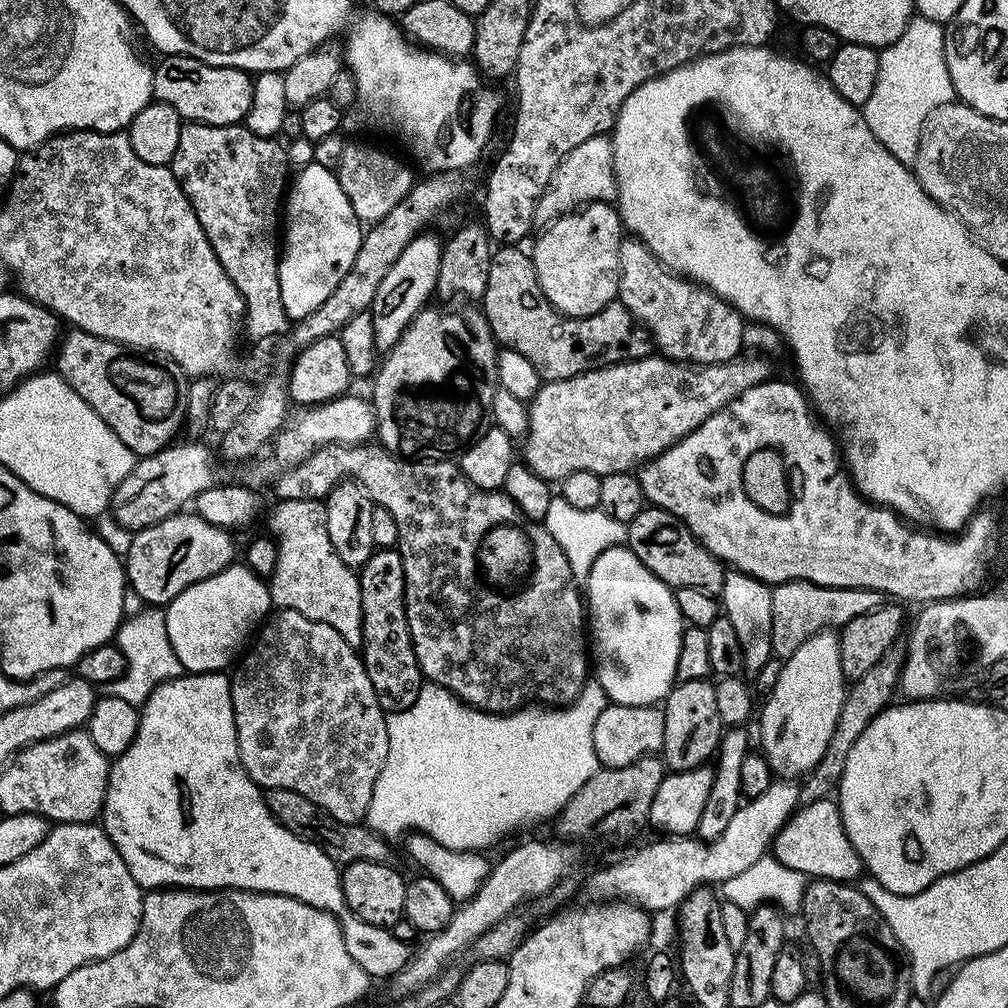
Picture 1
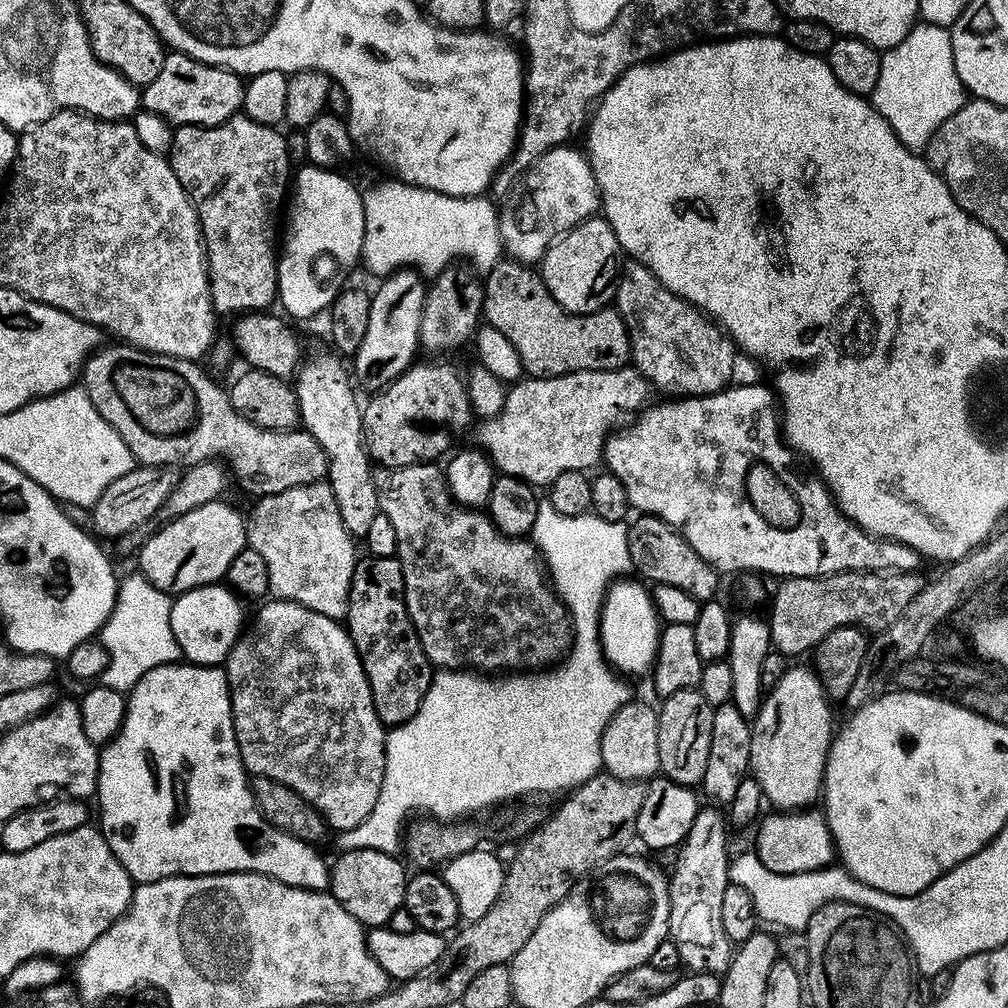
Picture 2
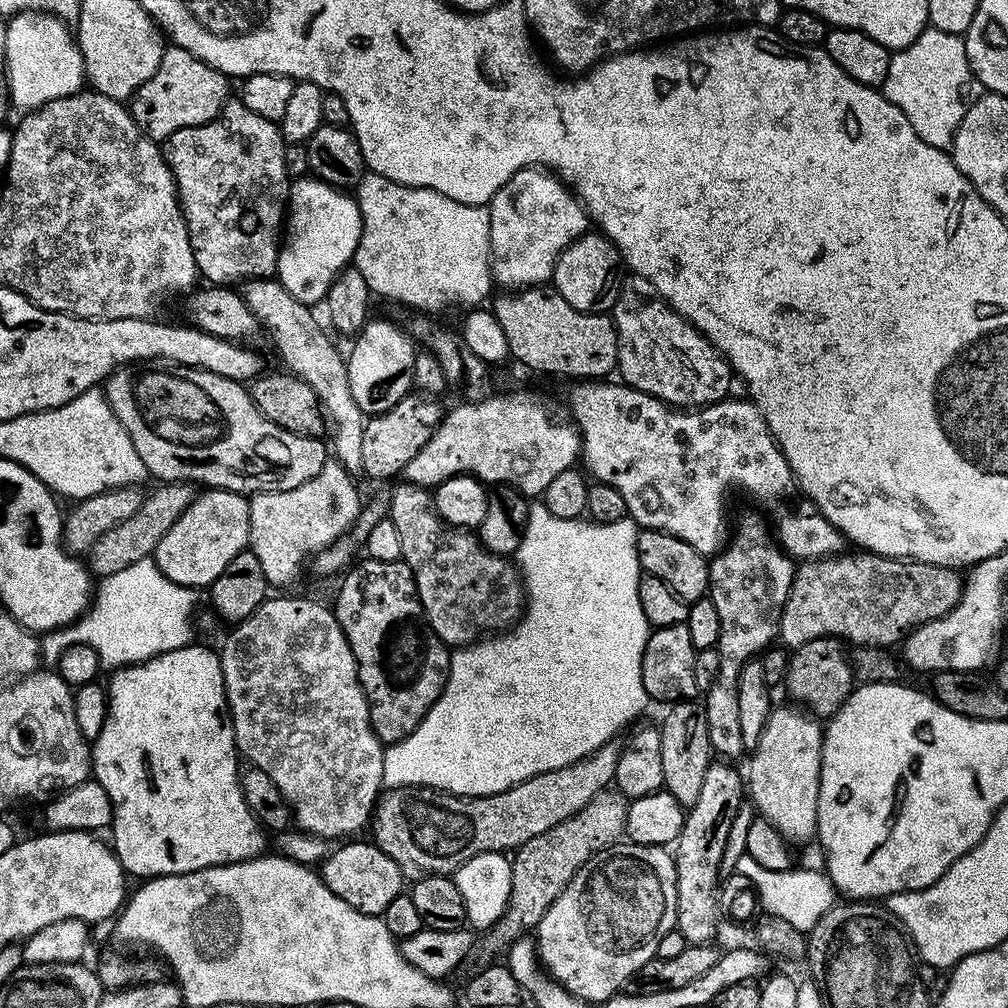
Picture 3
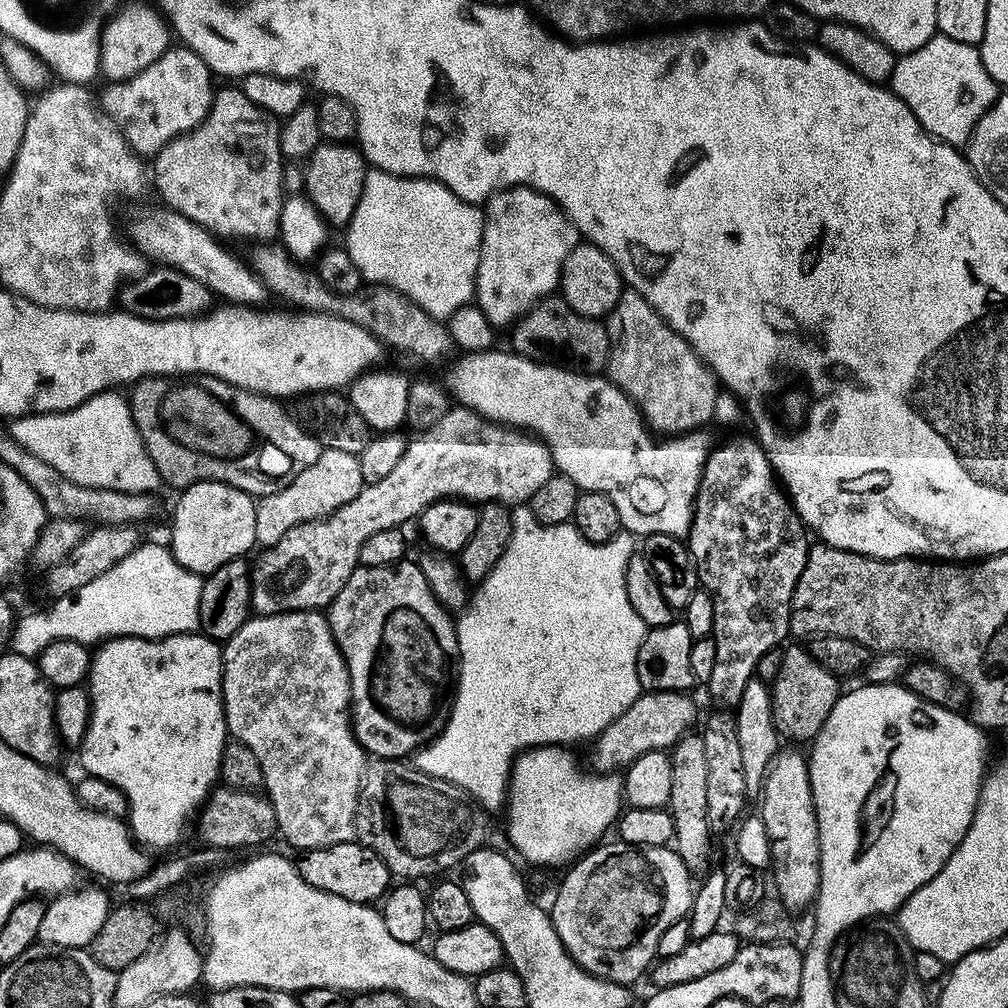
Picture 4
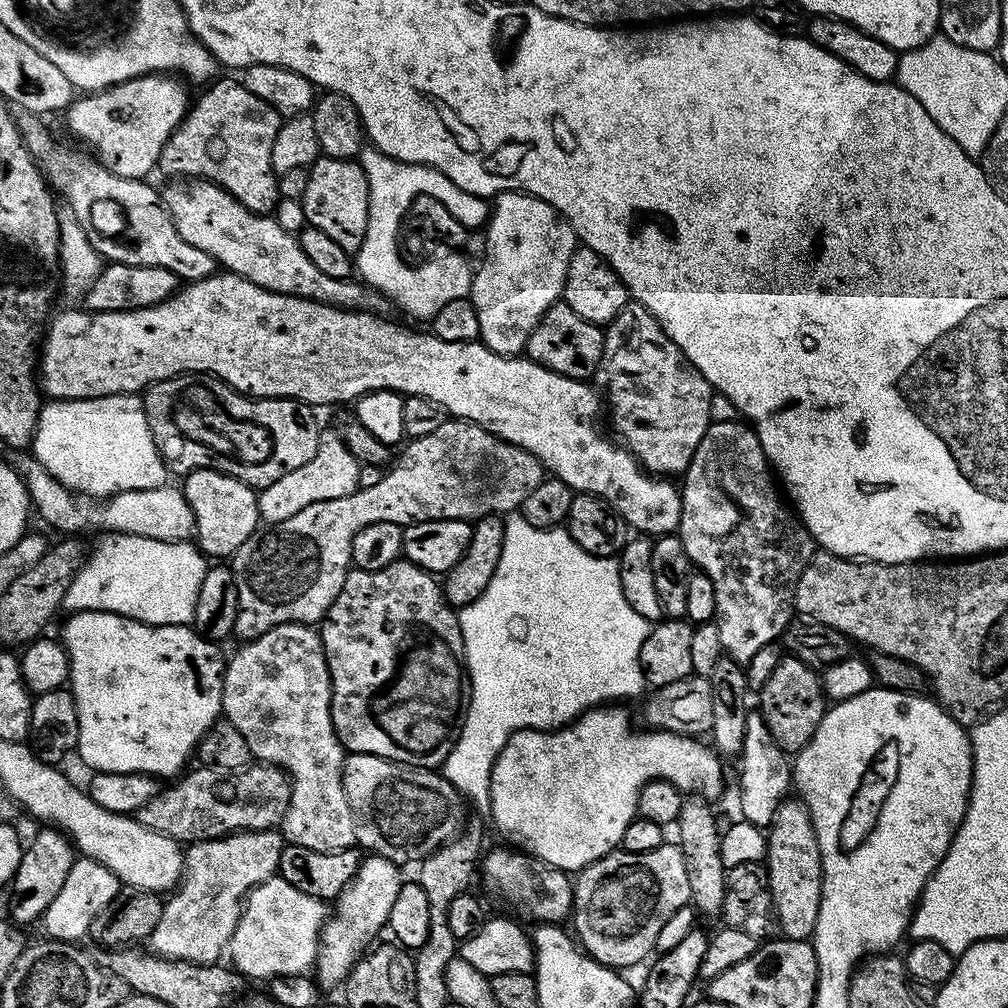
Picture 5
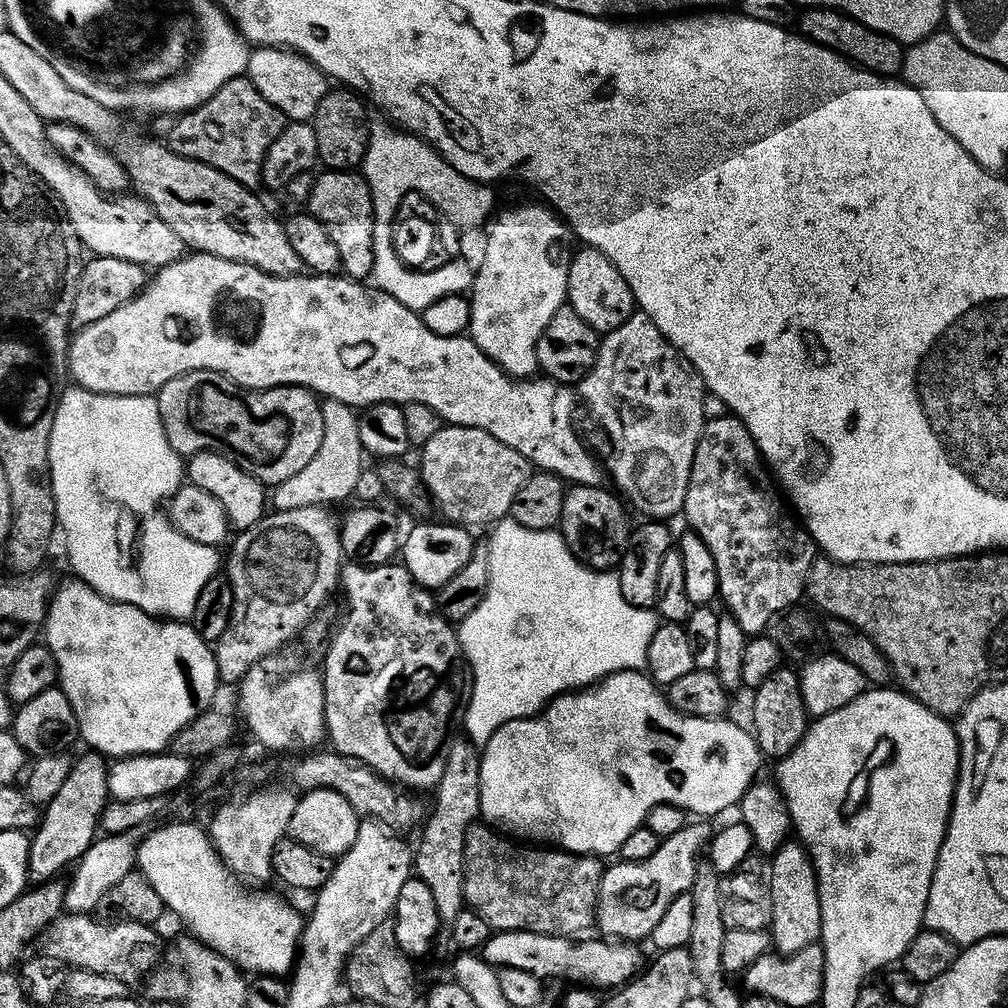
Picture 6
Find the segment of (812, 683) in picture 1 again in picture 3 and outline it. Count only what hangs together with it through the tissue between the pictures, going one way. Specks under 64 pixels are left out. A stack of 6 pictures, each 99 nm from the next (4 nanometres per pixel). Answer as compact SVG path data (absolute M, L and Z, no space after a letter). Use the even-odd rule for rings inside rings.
M773 707L766 722L766 730L762 730L762 738L758 738L754 751L747 757L746 796L762 819L770 822L770 826L774 826L774 830L778 830L778 834L782 834L789 845L796 846L808 844L811 840L813 843L817 839L824 733L819 719L799 707L791 707Z

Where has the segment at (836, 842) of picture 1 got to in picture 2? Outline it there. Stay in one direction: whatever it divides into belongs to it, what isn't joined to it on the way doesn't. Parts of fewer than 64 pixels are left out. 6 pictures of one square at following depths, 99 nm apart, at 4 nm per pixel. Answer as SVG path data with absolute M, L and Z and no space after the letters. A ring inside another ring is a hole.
M776 810L771 814L773 816L765 815L755 825L754 851L762 866L766 866L766 870L774 870L774 874L802 874L829 867L833 863L834 845L823 811Z

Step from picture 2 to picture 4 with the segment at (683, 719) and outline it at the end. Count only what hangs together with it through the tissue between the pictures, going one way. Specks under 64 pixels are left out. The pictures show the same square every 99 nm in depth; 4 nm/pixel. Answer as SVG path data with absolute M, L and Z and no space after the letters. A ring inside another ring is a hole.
M689 734L673 744L670 749L672 757L672 781L670 789L670 802L667 809L672 813L674 822L674 850L688 867L689 873L696 874L699 868L707 869L708 855L712 848L710 842L714 839L712 827L707 820L706 802L706 748L700 734Z

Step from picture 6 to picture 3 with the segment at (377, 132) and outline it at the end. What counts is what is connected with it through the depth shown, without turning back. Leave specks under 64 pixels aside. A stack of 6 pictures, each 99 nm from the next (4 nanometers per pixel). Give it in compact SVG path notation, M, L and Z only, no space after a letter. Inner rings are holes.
M373 172L361 176L360 183L355 185L354 195L362 218L362 234L356 247L354 267L362 270L366 286L370 286L377 297L385 296L388 300L409 304L420 314L437 314L451 304L483 305L493 295L487 207L454 202L454 198L446 198L446 194L438 194L429 188L402 186Z

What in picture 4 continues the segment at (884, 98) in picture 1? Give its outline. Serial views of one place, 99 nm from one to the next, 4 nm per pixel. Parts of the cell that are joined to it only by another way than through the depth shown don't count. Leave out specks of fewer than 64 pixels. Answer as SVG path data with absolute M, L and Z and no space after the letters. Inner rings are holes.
M939 34L931 36L918 50L903 53L897 59L890 88L910 106L914 118L931 136L953 146L967 145L978 118L986 114L998 95L996 80L982 66L979 47Z

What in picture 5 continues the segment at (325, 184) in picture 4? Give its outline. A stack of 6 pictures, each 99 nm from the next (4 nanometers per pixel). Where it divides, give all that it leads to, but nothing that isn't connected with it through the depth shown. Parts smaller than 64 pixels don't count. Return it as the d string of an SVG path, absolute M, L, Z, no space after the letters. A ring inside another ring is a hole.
M321 155L308 168L309 181L301 197L300 207L304 210L307 227L323 230L333 242L338 242L342 250L355 254L362 246L362 238L366 238L366 222L370 218L370 186L366 182L364 167L356 160L343 160Z

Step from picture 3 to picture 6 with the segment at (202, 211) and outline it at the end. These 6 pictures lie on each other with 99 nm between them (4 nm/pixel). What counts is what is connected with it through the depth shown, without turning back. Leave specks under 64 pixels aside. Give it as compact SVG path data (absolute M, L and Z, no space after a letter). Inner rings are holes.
M236 76L218 94L204 104L191 108L168 132L166 143L178 154L206 162L222 174L234 178L242 186L255 189L261 183L260 175L266 150L282 134L286 117L280 113L244 76Z

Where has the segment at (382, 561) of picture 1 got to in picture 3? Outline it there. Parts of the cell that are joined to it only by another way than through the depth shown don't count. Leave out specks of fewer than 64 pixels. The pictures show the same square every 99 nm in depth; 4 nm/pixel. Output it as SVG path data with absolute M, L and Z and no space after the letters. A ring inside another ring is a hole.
M367 558L361 560L361 564L353 563L343 573L344 581L336 592L334 611L336 621L342 626L346 642L350 642L350 650L356 659L372 729L380 743L387 746L407 738L442 694L448 684L450 649L428 629L410 566L406 566L401 559L394 562L378 562Z

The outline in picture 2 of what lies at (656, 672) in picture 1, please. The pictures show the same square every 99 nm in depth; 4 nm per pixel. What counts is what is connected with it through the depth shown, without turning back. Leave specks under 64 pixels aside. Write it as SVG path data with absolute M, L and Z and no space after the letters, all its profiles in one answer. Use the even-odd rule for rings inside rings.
M617 579L604 594L604 604L600 608L600 649L617 673L633 678L643 672L645 675L656 663L662 621L656 613L651 591L647 587L644 589L639 579L628 579Z

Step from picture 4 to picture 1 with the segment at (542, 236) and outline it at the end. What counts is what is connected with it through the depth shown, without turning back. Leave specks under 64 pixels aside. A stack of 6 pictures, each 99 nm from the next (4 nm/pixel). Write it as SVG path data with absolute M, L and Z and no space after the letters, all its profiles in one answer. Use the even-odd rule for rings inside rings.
M607 135L586 138L582 146L574 146L554 170L548 187L536 203L535 223L547 226L559 216L575 212L586 204L607 204L616 198L616 175L612 169L612 141Z

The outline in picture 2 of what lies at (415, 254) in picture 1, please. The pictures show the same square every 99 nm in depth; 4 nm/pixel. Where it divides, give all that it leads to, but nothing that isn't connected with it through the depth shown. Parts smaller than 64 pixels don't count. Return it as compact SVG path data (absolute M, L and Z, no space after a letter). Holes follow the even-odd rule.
M401 270L383 277L379 281L380 289L372 292L370 302L370 322L366 329L366 338L358 346L354 363L354 376L371 390L379 390L394 382L407 368L412 367L420 348L420 323L426 280L415 270Z

